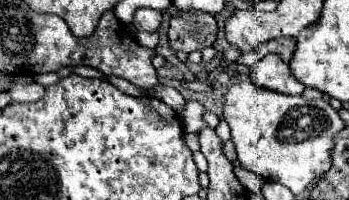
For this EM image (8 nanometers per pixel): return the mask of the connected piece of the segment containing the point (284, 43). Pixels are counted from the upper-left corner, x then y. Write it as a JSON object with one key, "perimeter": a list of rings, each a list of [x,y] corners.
{"perimeter":[[[282,37],[282,39],[270,39],[268,43],[262,43],[258,49],[254,49],[250,55],[246,55],[250,61],[260,61],[268,53],[276,53],[282,57],[284,63],[290,63],[292,53],[296,49],[296,39]]]}

